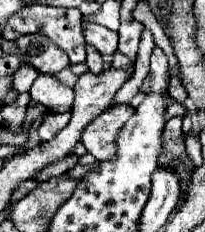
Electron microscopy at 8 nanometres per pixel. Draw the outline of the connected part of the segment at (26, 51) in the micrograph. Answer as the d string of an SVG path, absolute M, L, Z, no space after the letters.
M22 35L16 41L20 55L26 59L28 65L32 65L34 69L38 69L40 73L46 75L56 75L60 69L68 67L68 55L56 45L52 43L48 37L42 35Z

